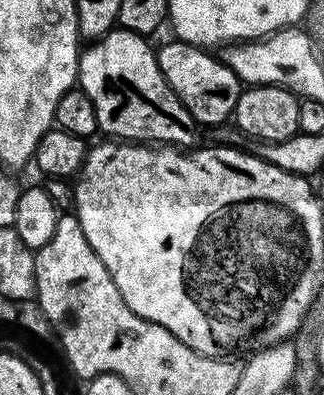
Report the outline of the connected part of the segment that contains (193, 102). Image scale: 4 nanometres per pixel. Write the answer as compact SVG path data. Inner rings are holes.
M171 41L156 50L156 59L158 68L162 68L162 76L166 76L166 84L170 84L174 96L182 100L190 116L201 127L220 126L227 118L229 121L235 115L240 99L240 77L219 57L211 58L207 49L191 46L189 42Z

